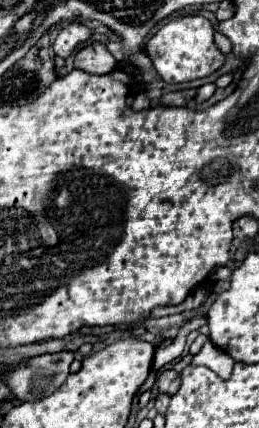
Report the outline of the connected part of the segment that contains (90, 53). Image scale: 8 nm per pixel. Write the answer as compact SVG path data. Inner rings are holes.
M99 42L85 46L75 56L75 68L87 72L87 74L109 74L117 68L117 60L107 52L107 48Z

